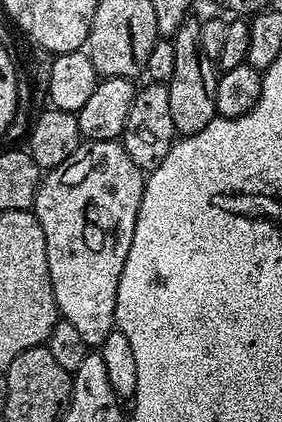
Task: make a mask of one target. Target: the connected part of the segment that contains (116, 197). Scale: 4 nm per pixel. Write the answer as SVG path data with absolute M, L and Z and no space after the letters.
M85 141L72 153L70 160L55 166L53 170L47 171L43 175L40 187L36 189L36 205L34 213L38 224L42 224L42 236L46 236L46 260L48 261L48 271L50 272L50 284L54 292L54 300L59 317L73 325L74 329L86 340L90 348L100 348L100 345L114 334L116 325L116 301L118 300L118 280L122 276L122 268L126 264L126 256L130 252L130 240L134 240L134 224L138 220L138 208L142 204L144 195L144 184L146 181L145 171L130 160L128 153L124 151L123 145L119 141L93 142Z

